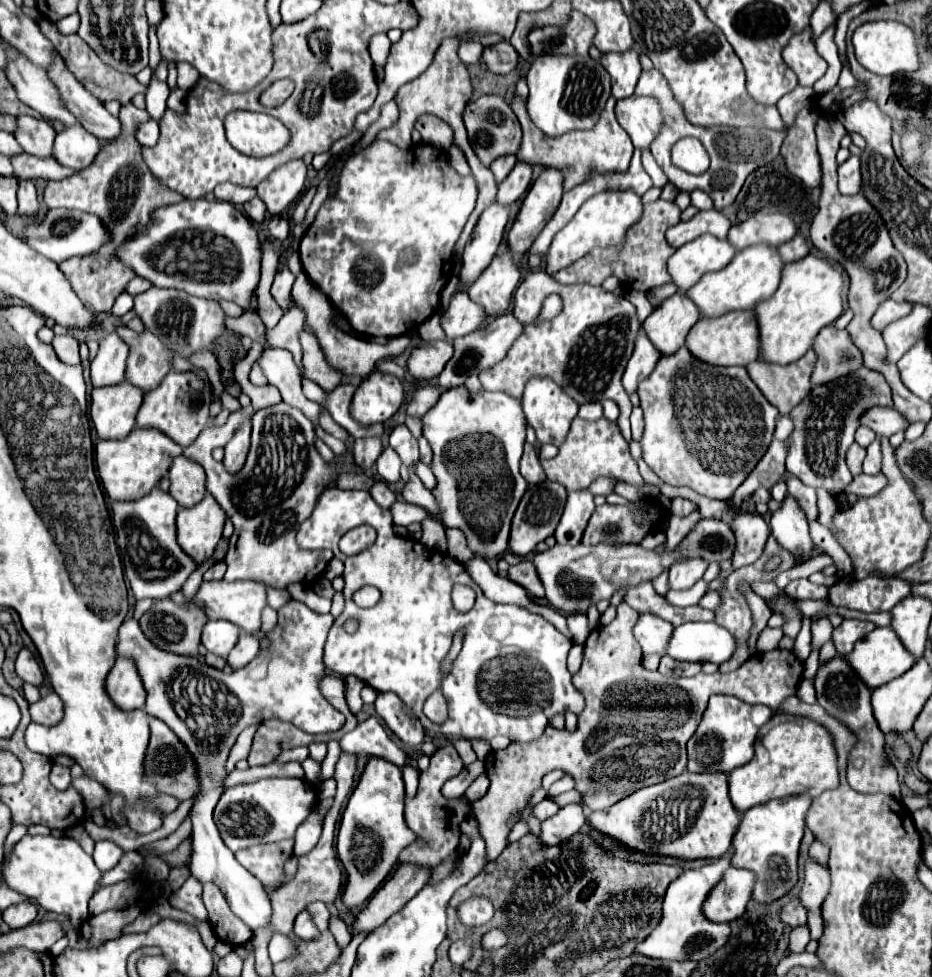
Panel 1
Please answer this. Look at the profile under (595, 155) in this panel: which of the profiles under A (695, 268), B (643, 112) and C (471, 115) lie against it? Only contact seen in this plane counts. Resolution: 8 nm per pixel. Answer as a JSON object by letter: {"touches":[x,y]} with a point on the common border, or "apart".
{"A":"apart","B":{"touches":[622,127]},"C":{"touches":[521,131]}}

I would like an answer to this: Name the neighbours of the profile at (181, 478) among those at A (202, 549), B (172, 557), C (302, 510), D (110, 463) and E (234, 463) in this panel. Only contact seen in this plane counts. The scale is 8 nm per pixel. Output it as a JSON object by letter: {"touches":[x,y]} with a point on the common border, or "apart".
{"A":{"touches":[195,504]},"B":{"touches":[173,499]},"C":{"touches":[201,467]},"D":{"touches":[172,461]},"E":"apart"}

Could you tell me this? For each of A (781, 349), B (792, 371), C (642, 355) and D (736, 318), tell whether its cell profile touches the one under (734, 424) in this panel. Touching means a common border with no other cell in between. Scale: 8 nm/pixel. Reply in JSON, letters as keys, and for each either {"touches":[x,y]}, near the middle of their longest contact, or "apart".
{"A":"apart","B":{"touches":[761,391]},"C":{"touches":[648,375]},"D":{"touches":[710,363]}}

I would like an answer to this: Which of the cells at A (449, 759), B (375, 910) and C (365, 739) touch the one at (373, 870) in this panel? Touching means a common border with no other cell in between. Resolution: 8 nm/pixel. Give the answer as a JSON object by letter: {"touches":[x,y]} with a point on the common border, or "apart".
{"A":{"touches":[409,829]},"B":{"touches":[376,889]},"C":{"touches":[388,760]}}

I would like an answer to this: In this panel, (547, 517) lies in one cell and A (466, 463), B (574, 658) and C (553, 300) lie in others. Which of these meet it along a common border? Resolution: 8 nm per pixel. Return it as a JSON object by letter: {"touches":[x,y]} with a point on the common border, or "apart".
{"A":{"touches":[513,516]},"B":"apart","C":"apart"}

